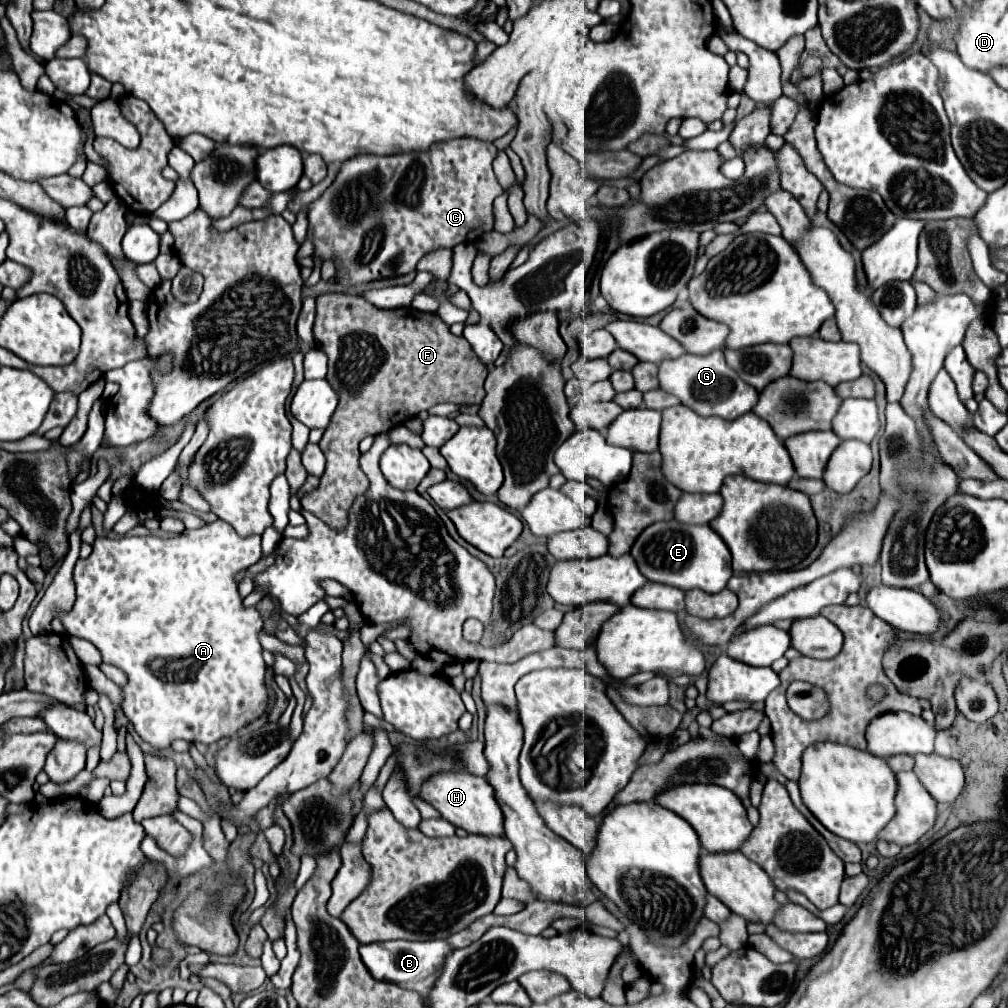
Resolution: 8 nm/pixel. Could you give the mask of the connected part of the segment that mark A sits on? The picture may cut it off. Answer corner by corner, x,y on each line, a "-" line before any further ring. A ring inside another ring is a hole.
215,520
213,524
207,524
197,530
185,530
179,536
171,538
159,538
159,536
123,536
123,538
105,538
97,536
93,542
93,552
85,560
77,560
73,578
77,586
77,600
75,606
69,614
61,614
59,620
65,624
67,632
77,638
85,638
91,644
97,646
97,650
103,656
103,662
113,664
121,668
127,676
127,684
121,686
123,692
123,702
121,710
125,718
129,720
131,728
141,736
143,742
151,744
155,750
165,750
171,748
173,740
191,740
191,742
203,742
203,744
213,744
219,742
225,736
233,736
253,720
257,720
265,710
269,702
269,694
265,688
265,662
261,656
261,644
259,644
259,632
263,628
263,618
255,606
245,608
243,598
239,596
235,574
253,566
261,558
261,536
249,536
241,538
227,522

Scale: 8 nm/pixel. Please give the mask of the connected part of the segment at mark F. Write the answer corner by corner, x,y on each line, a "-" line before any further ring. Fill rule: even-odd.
321,294
317,298
317,318
313,326
313,338
321,352
329,358
327,382
339,392
339,404
331,418
331,424
319,440
319,448
327,458
327,470
319,482
319,488
301,500
301,506
319,516
331,528
343,528
347,524
347,512
355,502
355,496
367,492
367,476
359,468
359,442
365,436
375,436
403,424
407,418
429,410
435,404
481,404
485,398
483,382
487,368
477,360
471,344
463,336
449,332
449,326
431,312
419,312
415,308
379,310
365,298
353,298
343,294

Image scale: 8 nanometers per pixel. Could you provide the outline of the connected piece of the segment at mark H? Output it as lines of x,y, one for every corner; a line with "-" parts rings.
437,772
437,776
431,776
431,780
423,782
419,798
437,808
439,814
453,826
459,826
471,834
505,834
503,814
495,800
493,788
479,776
473,776
469,772

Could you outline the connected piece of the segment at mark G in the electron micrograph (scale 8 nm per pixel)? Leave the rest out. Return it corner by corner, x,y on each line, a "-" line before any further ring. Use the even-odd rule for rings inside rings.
713,350
705,356
683,354
679,358
659,362
659,388
677,396
681,404
701,416
721,416
725,420
739,418
741,414
749,412
759,400
757,390
743,382
739,374
727,366
723,350

